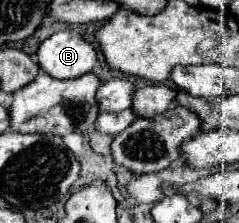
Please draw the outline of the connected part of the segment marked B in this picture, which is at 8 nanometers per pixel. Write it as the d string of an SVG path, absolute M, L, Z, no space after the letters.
M60 31L38 47L38 65L54 79L76 79L96 65L94 47L76 31Z

